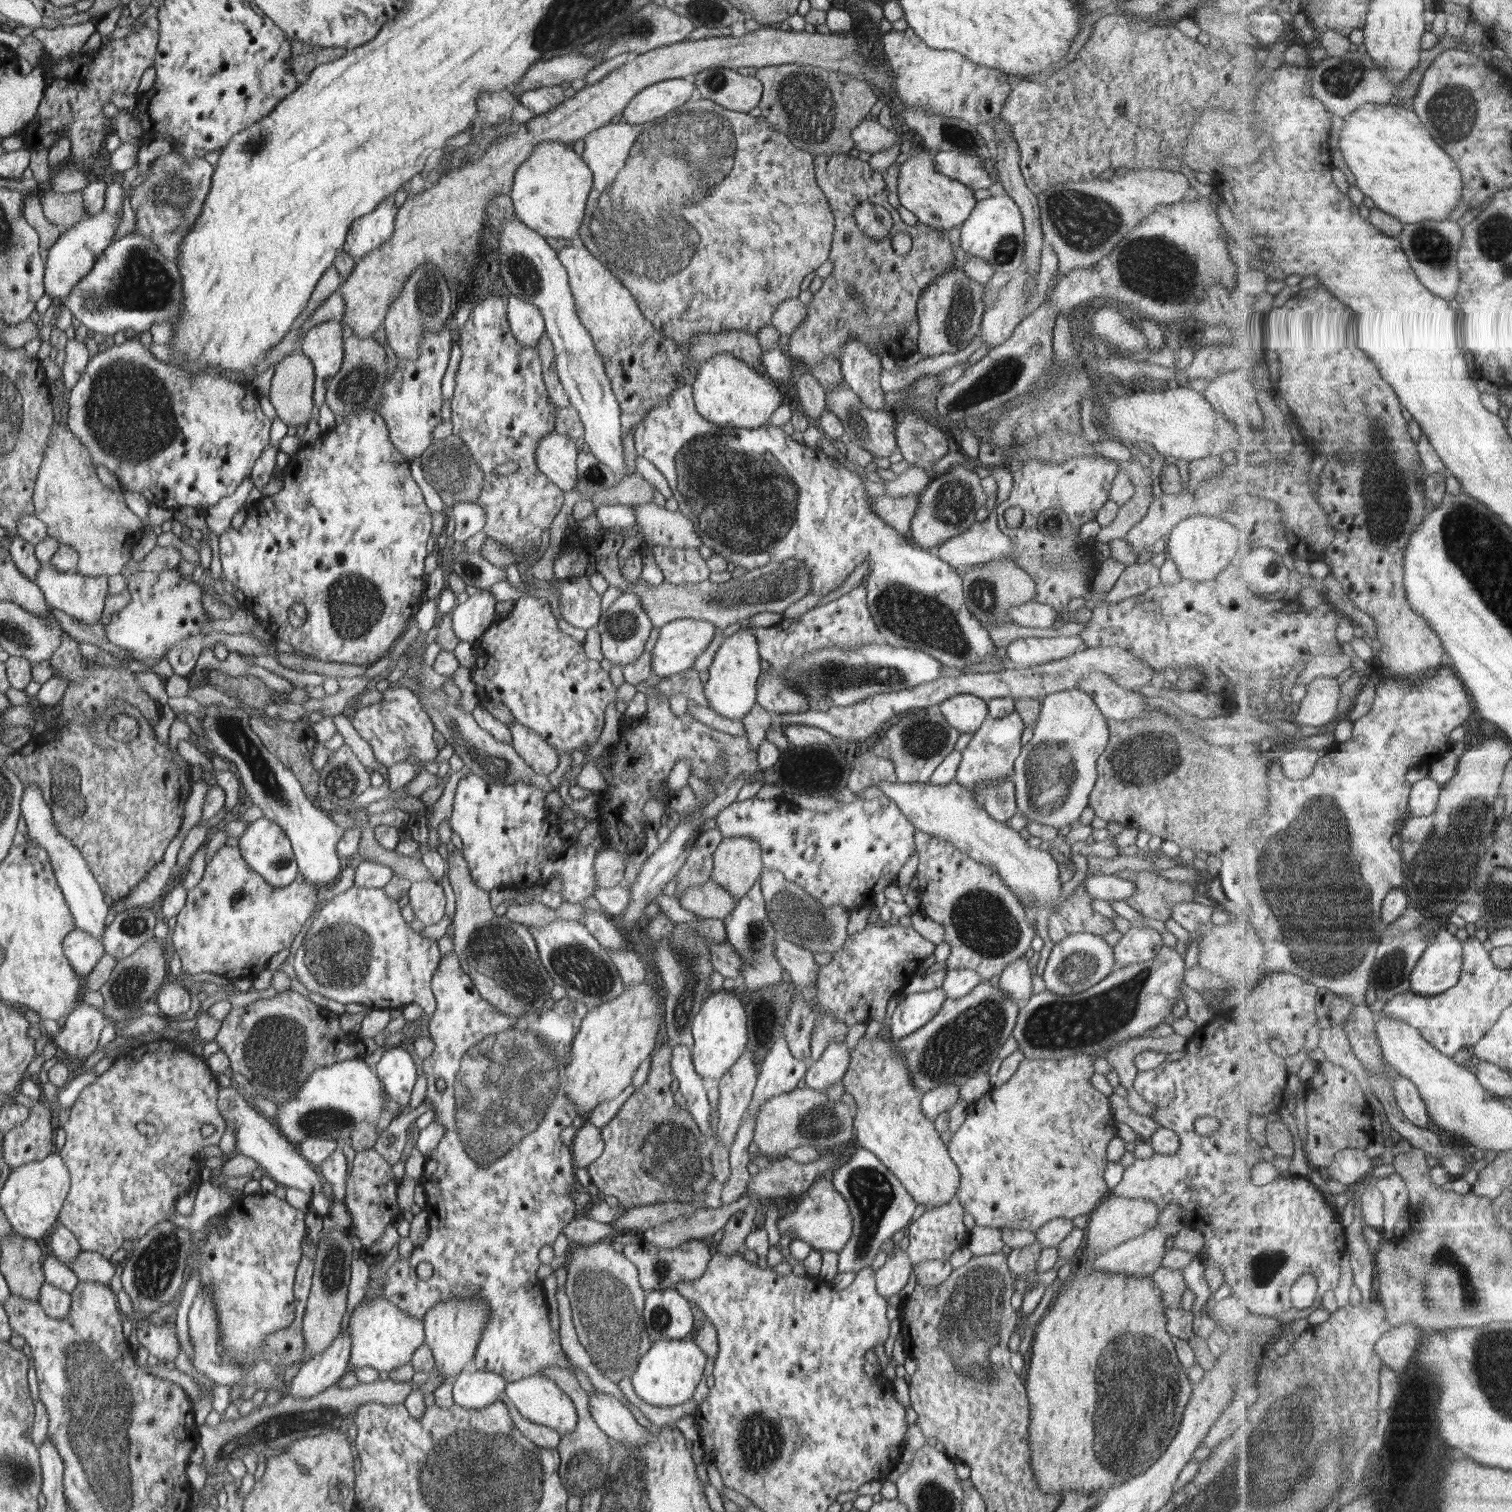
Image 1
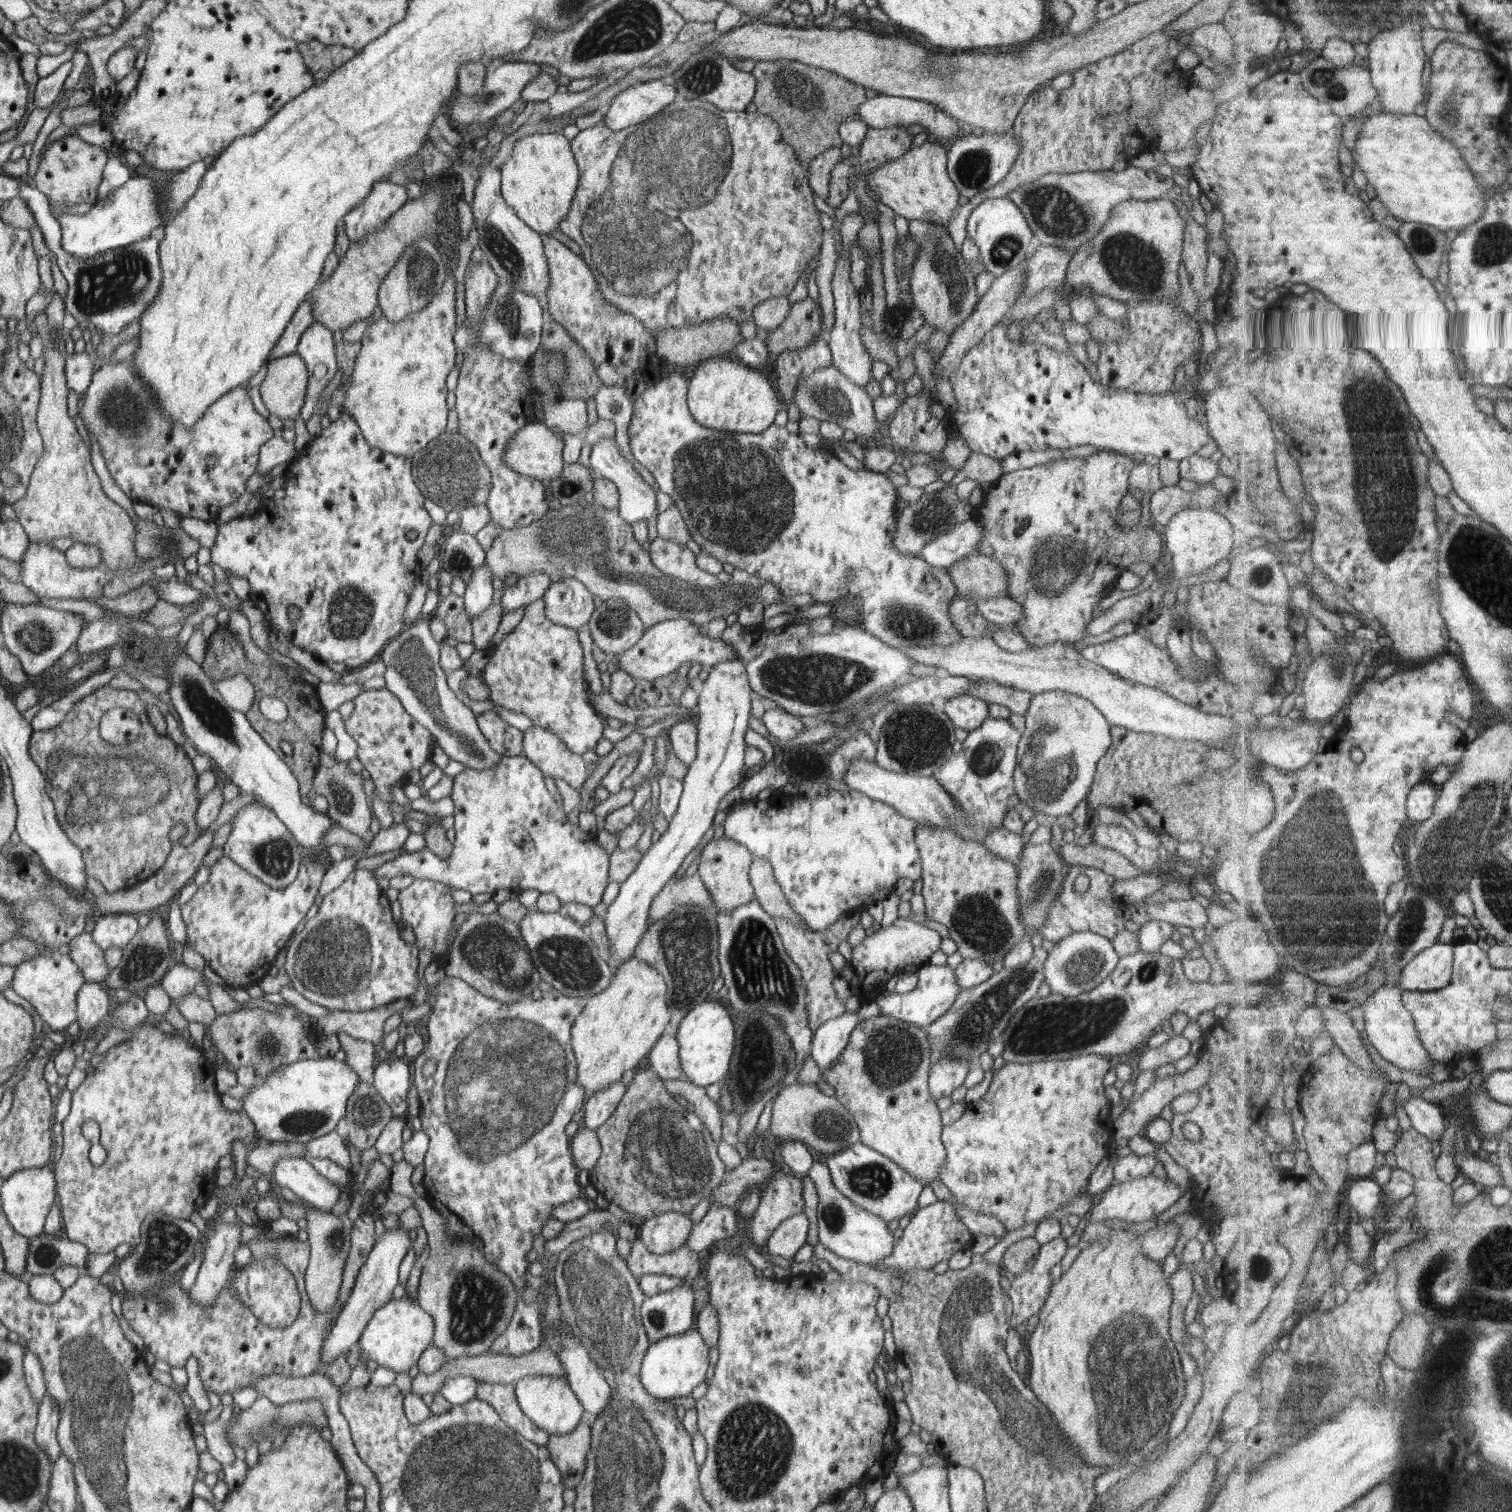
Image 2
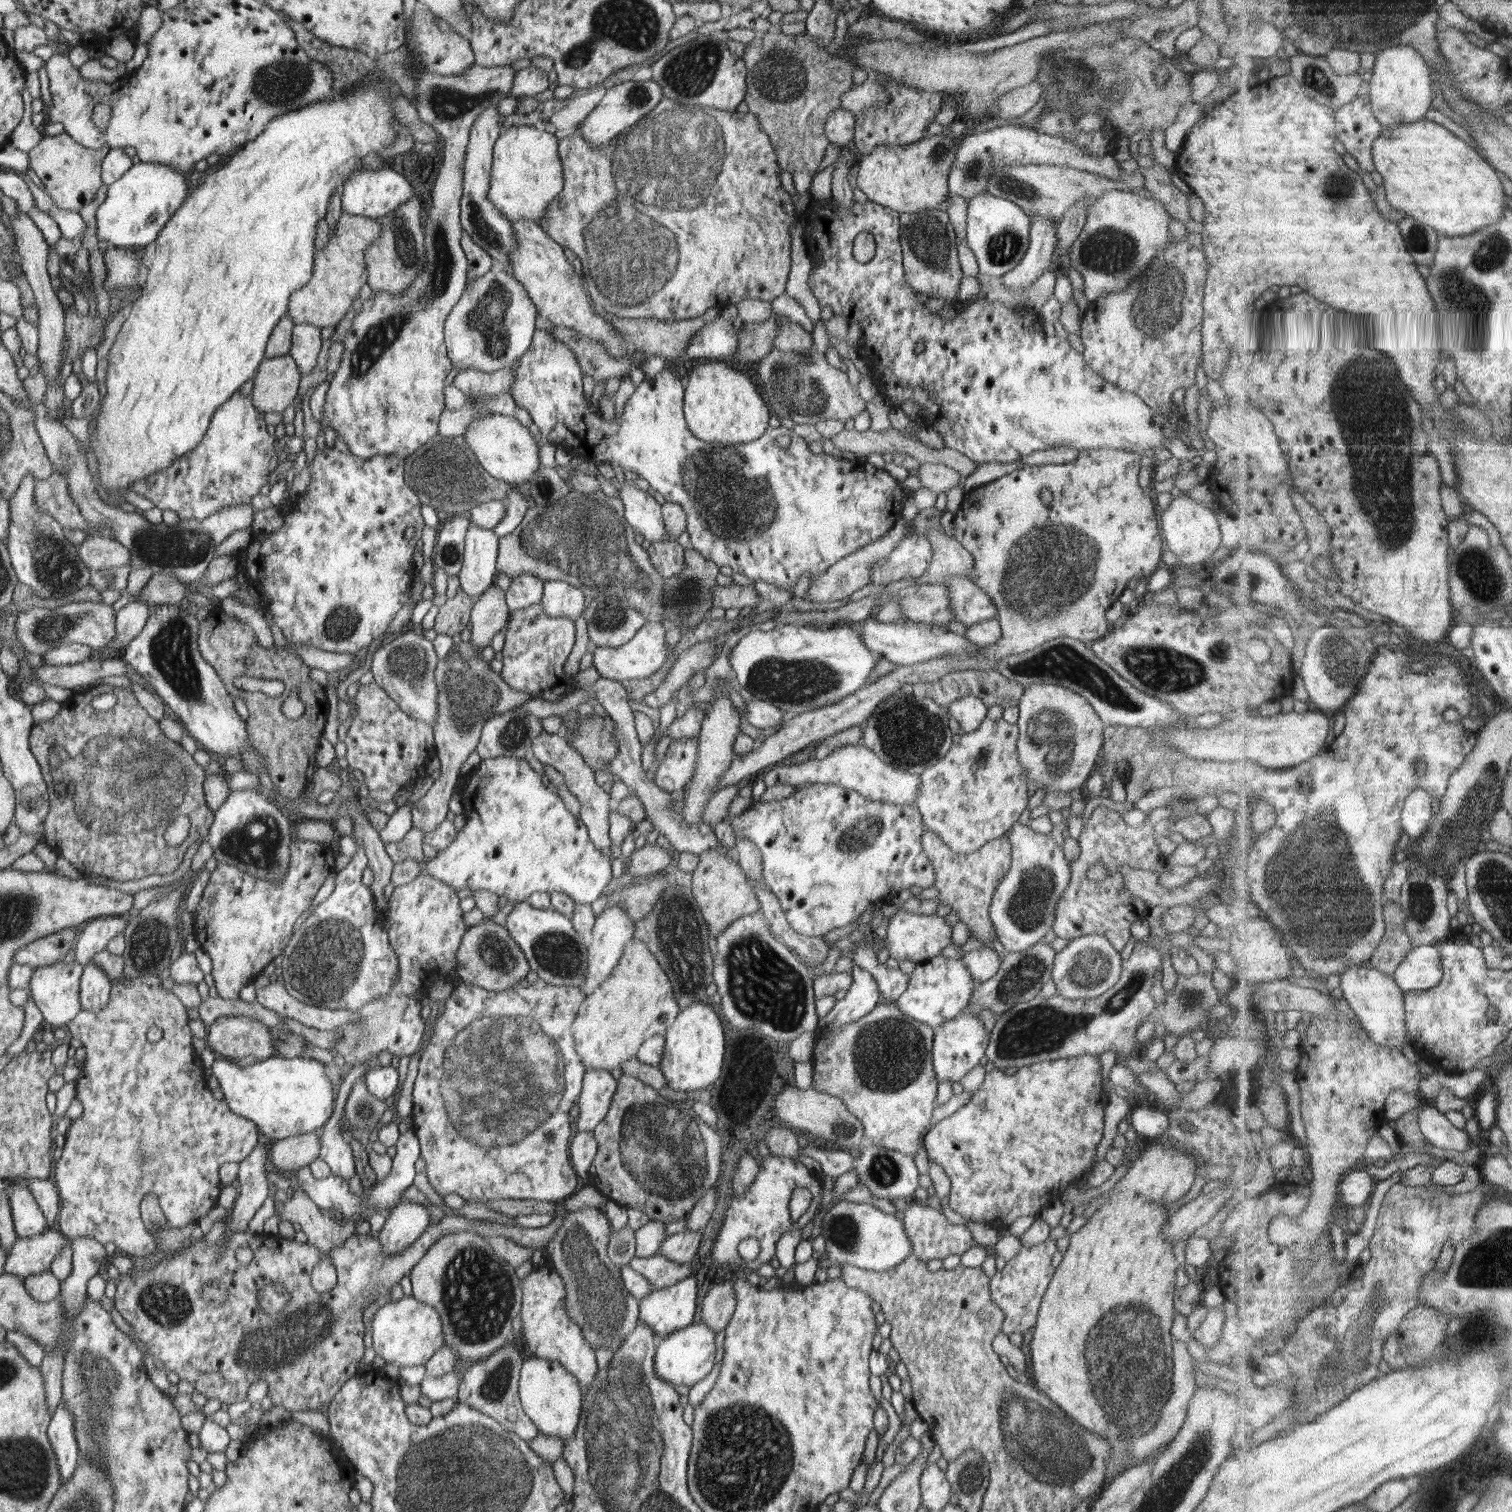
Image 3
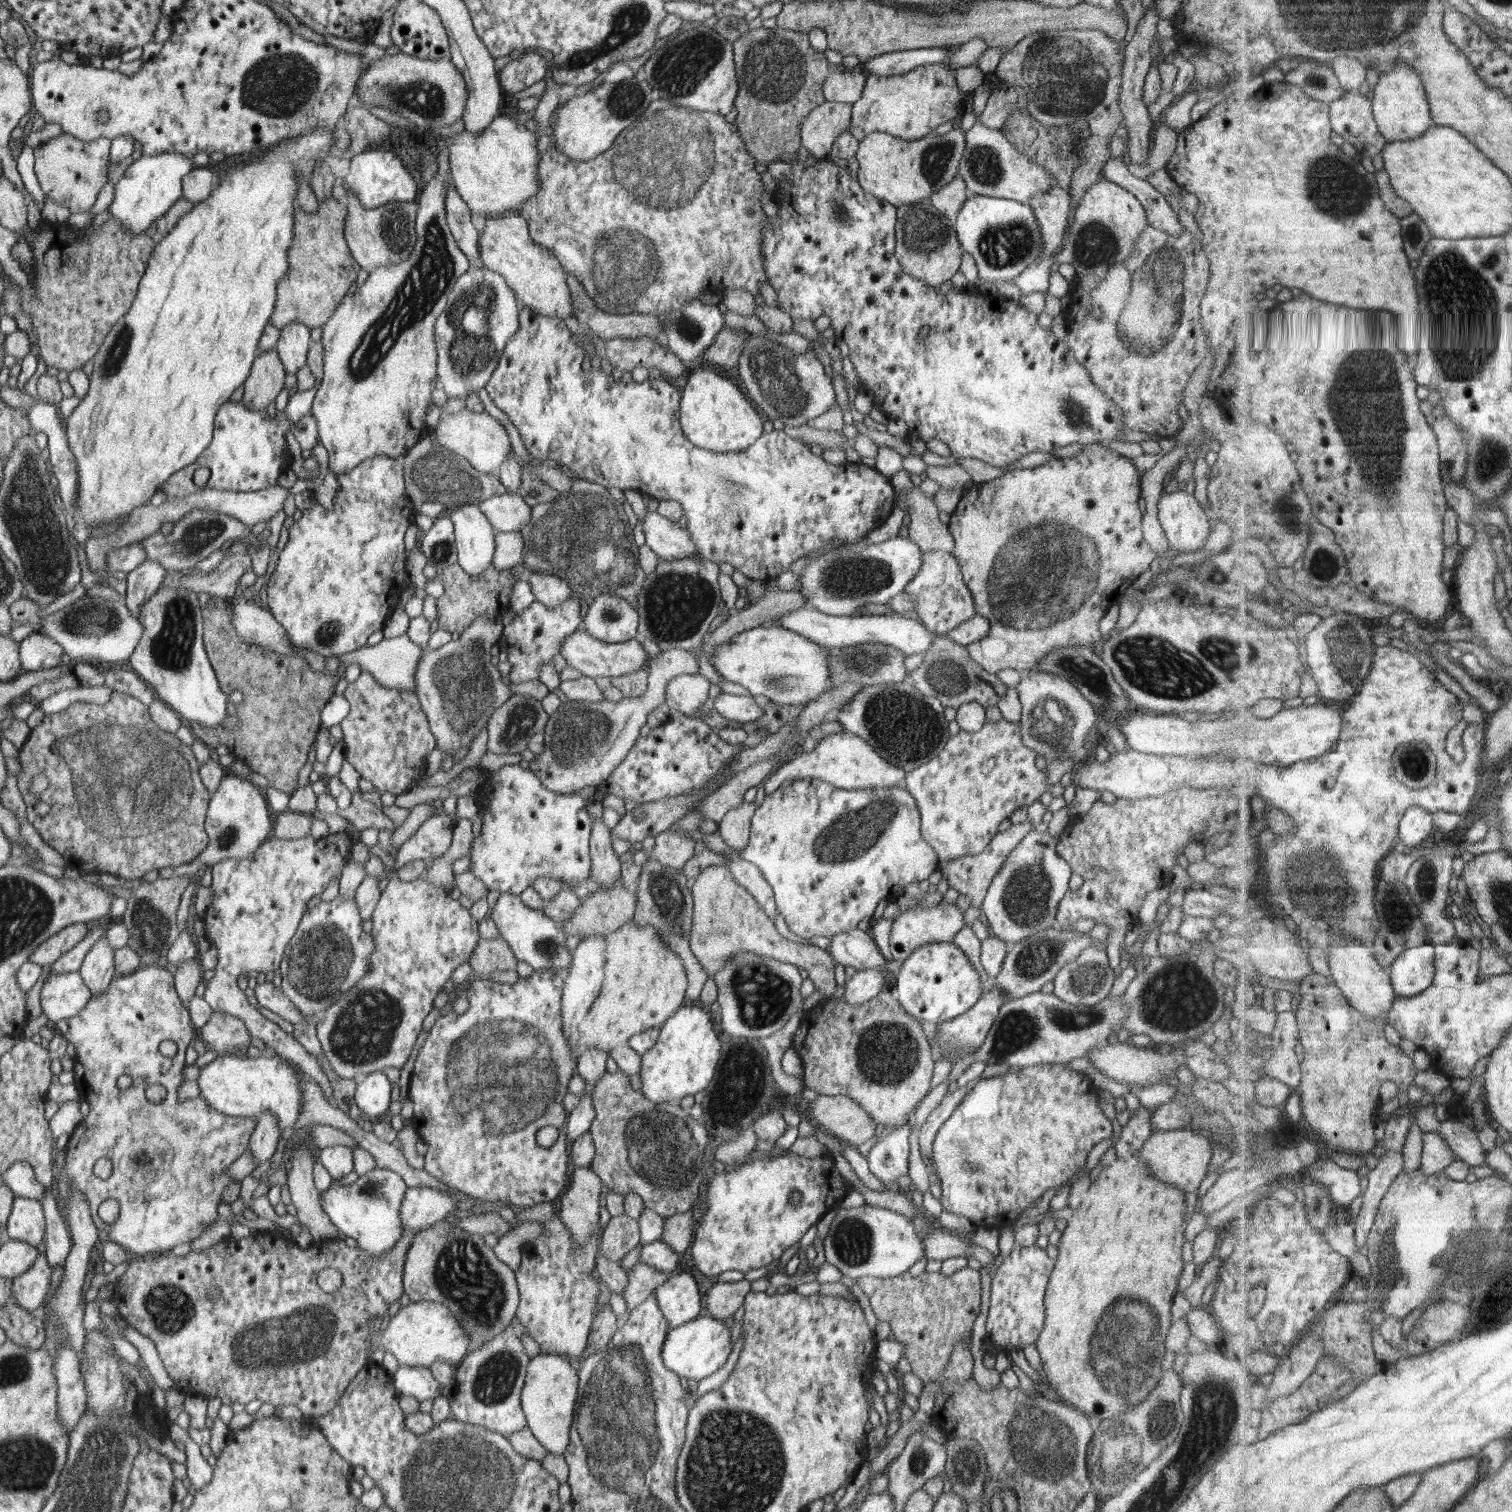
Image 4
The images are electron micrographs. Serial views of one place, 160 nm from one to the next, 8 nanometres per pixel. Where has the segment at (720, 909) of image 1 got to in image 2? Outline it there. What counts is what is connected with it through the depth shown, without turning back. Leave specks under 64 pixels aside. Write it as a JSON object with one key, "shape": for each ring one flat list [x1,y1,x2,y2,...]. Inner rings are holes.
{"shape":[[698,873,692,876,674,876,664,884,664,889,652,901,649,910,650,924,657,923,667,914,674,912,685,904,696,904,702,908,715,911,715,902,710,898,710,892,706,890,704,881]]}

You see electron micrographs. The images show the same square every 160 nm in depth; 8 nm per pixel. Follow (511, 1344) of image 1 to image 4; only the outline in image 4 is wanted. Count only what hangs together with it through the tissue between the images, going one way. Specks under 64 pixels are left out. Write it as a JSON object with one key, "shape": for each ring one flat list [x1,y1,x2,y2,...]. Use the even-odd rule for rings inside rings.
{"shape":[[550,970,534,971,528,978,519,977,514,984,502,984,485,977,473,977,468,982,469,989,465,994,470,1003,468,1010,462,1015,451,1010,437,1018,423,1047,419,1050,408,1088,409,1099,414,1103,412,1126,416,1128,419,1138,423,1138,428,1144,425,1156,425,1169,428,1174,471,1197,490,1202,506,1201,526,1208,540,1202,556,1203,565,1192,566,1180,568,1181,568,1152,566,1152,568,1113,562,1101,569,1092,567,1086,575,1073,577,1062,573,1059,569,1042,563,1033,561,1011,563,979,563,975,555,975]]}

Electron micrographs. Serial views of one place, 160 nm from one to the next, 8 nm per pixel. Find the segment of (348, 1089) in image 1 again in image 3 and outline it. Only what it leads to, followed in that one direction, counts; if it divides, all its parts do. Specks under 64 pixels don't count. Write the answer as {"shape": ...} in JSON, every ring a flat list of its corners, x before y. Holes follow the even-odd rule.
{"shape":[[276,1056,244,1068,231,1059,216,1059,211,1067,228,1108,254,1122,260,1134,282,1140,318,1131,331,1118,336,1095,324,1066,314,1059]]}

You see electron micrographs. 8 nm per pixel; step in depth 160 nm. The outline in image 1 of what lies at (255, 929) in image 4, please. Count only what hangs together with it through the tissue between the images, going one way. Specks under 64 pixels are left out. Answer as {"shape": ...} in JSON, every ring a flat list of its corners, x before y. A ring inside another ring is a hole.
{"shape":[[223,845,205,866,202,879,187,892,184,908,177,914,172,935,176,962,190,975,212,972,228,980,236,977,254,979,269,964,268,960,284,948,290,948,306,918,315,910,316,887,300,874,292,885,274,887,255,871,237,847]]}

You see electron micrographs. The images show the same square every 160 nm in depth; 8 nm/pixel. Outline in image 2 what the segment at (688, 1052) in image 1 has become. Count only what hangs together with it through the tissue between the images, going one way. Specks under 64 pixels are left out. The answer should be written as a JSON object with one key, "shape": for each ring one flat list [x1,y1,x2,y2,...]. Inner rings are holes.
{"shape":[[666,1032,652,1047,645,1065,658,1073,660,1078,686,1081,688,1078,680,1064,679,1050,680,1045,675,1034]]}

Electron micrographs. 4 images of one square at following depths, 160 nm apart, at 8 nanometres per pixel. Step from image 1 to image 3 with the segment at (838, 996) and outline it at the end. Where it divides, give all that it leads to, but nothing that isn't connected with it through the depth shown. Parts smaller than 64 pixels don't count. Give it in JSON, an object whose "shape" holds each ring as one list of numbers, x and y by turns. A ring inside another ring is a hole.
{"shape":[[900,909,889,920,885,943,878,935,872,935,873,950,878,953,881,948,886,948,890,962,894,964,903,960,920,963,941,954,942,950,951,943,951,930,944,917,938,917,936,913,918,915,917,912]]}

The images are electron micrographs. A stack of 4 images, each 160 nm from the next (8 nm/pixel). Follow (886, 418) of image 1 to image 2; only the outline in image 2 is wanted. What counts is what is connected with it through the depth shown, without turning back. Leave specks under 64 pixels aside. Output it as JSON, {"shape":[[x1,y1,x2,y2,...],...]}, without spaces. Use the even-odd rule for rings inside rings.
{"shape":[[833,365,815,370,810,376,800,379,801,385,795,389,795,406,799,408,802,418,813,416,818,420,828,420,841,426,848,435,862,444,870,443,872,438,877,438,883,424,876,421,874,414,873,398,868,391,856,386,847,376,844,376]]}

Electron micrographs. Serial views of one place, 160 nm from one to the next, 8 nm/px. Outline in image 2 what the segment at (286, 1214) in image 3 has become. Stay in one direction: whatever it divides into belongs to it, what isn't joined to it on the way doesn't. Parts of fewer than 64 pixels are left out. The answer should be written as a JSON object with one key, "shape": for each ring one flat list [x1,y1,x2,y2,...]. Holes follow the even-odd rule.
{"shape":[[307,1209,305,1217,307,1221,306,1232,303,1233,304,1239,312,1246,311,1265,307,1270,307,1289,311,1295,312,1306,319,1312,327,1312,335,1306,343,1281,345,1264,351,1249,351,1231,353,1222,345,1215,340,1220,333,1214,328,1214,323,1210]]}

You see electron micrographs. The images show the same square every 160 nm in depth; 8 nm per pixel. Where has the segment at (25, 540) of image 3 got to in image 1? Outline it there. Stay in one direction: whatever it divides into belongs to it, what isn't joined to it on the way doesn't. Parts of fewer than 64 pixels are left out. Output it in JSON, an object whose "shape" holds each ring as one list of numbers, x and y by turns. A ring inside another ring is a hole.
{"shape":[[49,563,41,565,34,582,43,592,46,602,53,608,64,611,64,613,78,619,83,624,94,625,102,621,106,594,108,594,106,577,108,576,82,576,75,571,64,572]]}

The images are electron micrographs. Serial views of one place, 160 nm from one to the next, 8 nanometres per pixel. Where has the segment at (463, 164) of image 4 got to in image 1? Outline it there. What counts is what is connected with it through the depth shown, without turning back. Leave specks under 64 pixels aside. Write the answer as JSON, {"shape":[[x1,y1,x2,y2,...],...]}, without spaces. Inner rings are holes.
{"shape":[[544,141,544,143,534,146,528,161,516,169,509,196,512,199,516,217,528,228,535,230,540,236,547,239,573,239,579,234,579,228,585,219,584,206,585,202,588,201,590,191,592,191,592,182,592,170,570,145,566,145,565,142]]}

